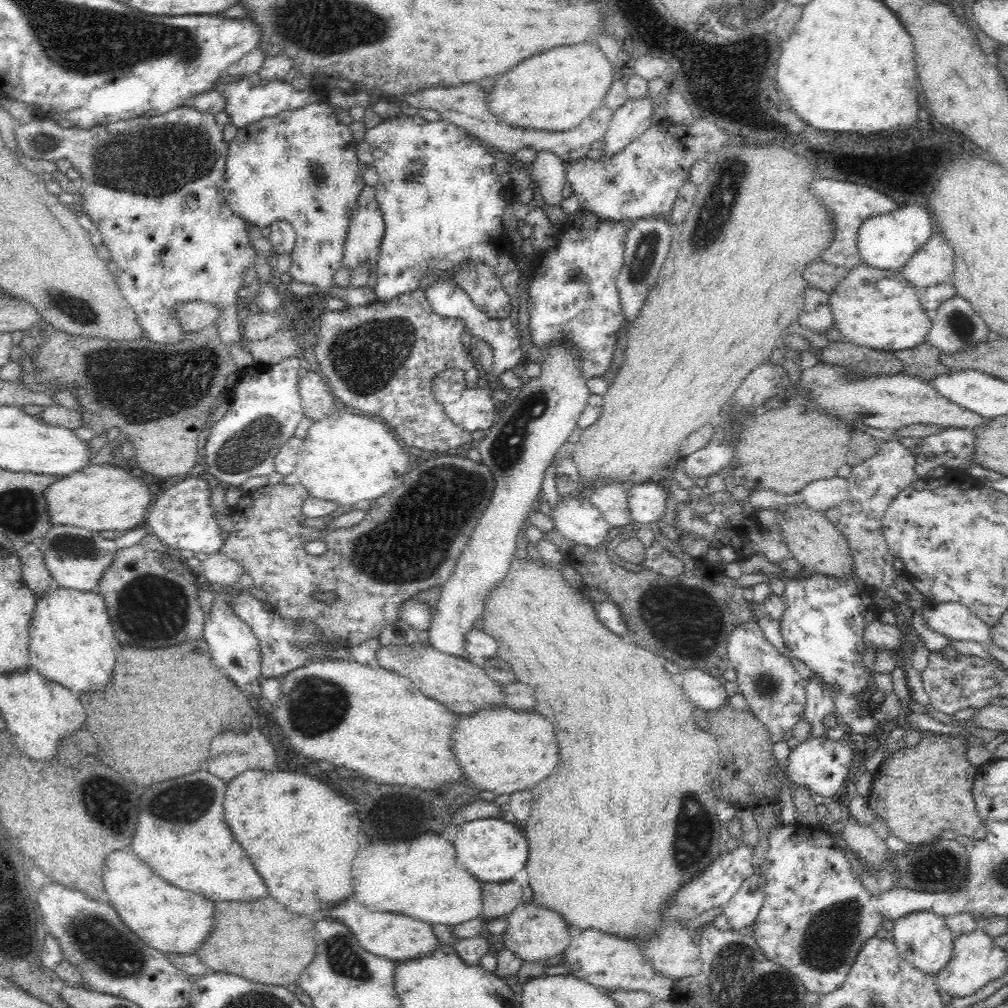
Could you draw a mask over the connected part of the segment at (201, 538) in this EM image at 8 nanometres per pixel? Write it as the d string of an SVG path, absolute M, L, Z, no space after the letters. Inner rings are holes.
M200 470L190 474L186 480L177 482L169 490L164 491L150 509L147 528L149 532L159 538L167 547L178 554L181 550L193 553L214 555L221 552L225 539L222 538L221 529L218 527L216 516L210 507L209 485L213 483Z

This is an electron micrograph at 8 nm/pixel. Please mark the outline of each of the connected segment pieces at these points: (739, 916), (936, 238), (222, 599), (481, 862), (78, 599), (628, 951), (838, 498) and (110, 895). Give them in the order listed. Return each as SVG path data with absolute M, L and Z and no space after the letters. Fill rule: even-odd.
M756 874L742 883L738 892L723 906L723 915L727 919L726 928L742 932L753 926L763 905L764 884L766 879Z
M942 233L931 235L900 270L902 277L920 292L950 281L954 253Z
M216 595L212 610L205 617L202 638L209 644L212 659L228 677L242 690L250 690L254 680L260 680L262 652L259 640L252 629L238 616L232 613L232 607L226 603L226 595Z
M497 818L471 820L457 828L454 850L457 862L482 883L510 881L516 872L524 869L528 858L526 837L520 835L518 824Z
M68 590L48 591L37 602L29 628L29 662L32 669L48 681L56 682L74 692L102 690L112 676L114 668L114 632L110 626L108 611L98 592Z
M588 929L571 933L568 948L562 952L563 963L568 969L566 975L572 975L598 989L604 990L608 995L612 991L622 990L646 991L658 1000L670 1000L670 996L677 989L676 982L664 975L654 973L640 951L640 943L634 939L616 937L600 931Z
M836 474L834 478L816 480L804 487L801 500L812 510L825 514L829 508L840 504L849 493L849 484L844 476Z
M131 849L115 850L106 857L103 883L105 886L103 898L111 903L119 917L124 921L124 924L132 929L142 939L142 942L165 955L195 954L196 950L200 948L200 944L212 932L212 924L214 924L212 916L214 916L215 906L215 904L212 904L212 900L168 884L156 872L152 872Z

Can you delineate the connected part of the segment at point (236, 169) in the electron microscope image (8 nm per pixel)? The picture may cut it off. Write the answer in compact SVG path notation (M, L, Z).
M314 103L296 111L286 111L274 117L262 118L258 122L239 128L237 135L227 142L225 182L223 197L231 211L246 222L264 228L274 220L287 220L295 228L297 239L291 254L286 278L304 284L314 284L322 294L333 299L342 299L348 307L365 307L376 302L373 288L340 287L332 277L342 260L344 236L348 230L348 216L356 204L356 198L365 186L363 174L356 157L357 141L352 137L348 125L337 120L337 110L328 103Z

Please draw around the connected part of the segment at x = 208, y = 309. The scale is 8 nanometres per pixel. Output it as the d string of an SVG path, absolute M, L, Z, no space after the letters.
M192 301L180 305L174 312L175 318L182 324L182 330L194 334L211 324L215 324L220 309L213 303Z

